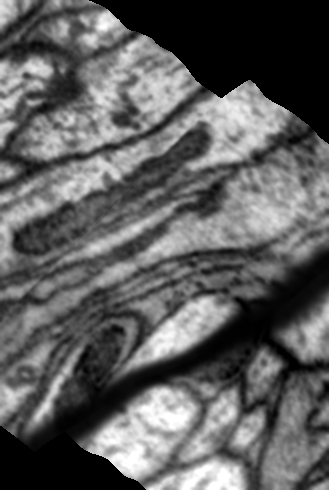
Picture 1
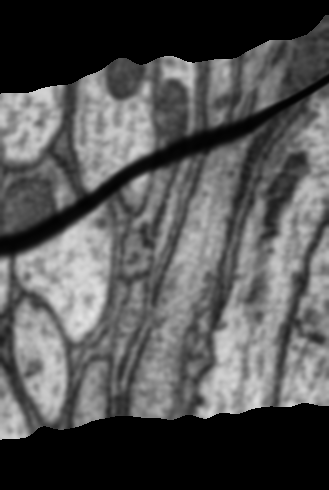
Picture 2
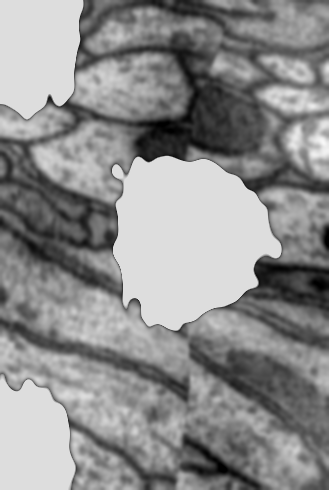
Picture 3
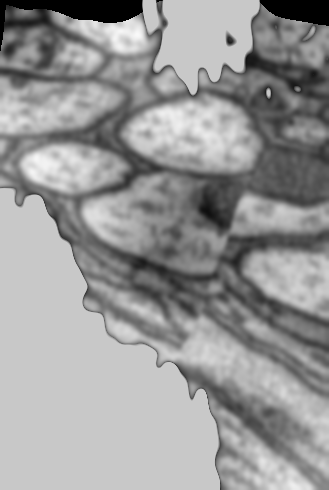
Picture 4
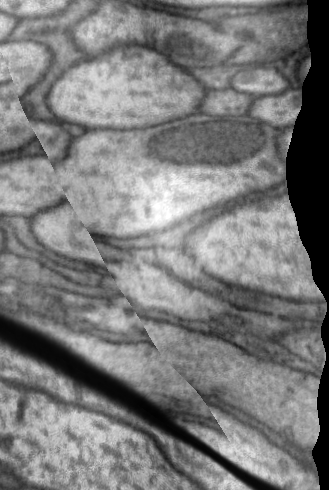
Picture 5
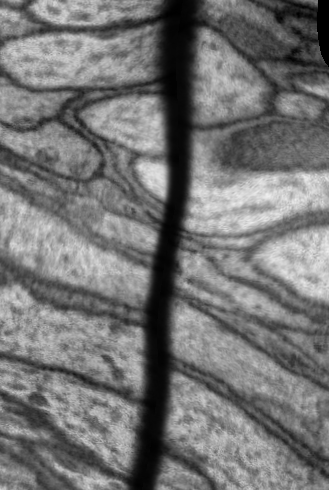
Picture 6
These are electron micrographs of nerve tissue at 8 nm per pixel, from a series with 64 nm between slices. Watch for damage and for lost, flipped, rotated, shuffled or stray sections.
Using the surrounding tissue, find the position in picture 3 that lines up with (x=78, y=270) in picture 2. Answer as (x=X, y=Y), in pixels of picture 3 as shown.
(x=86, y=164)

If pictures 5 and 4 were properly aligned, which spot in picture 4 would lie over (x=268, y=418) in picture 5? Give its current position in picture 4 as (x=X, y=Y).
(x=314, y=451)

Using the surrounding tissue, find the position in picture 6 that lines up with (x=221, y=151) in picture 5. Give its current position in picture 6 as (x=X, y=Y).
(x=281, y=155)

